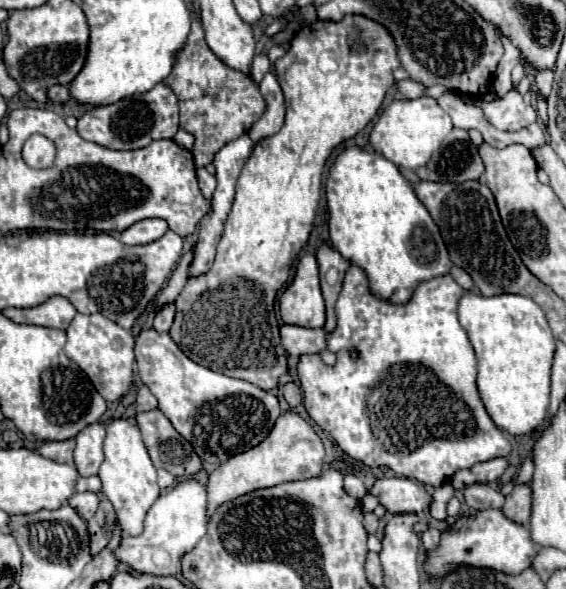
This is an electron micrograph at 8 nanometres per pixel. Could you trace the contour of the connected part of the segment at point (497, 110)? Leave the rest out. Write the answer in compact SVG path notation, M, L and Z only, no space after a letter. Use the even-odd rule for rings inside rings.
M513 85L505 97L495 103L483 103L485 119L501 131L521 131L537 121L537 111L533 105L523 101L523 95Z

